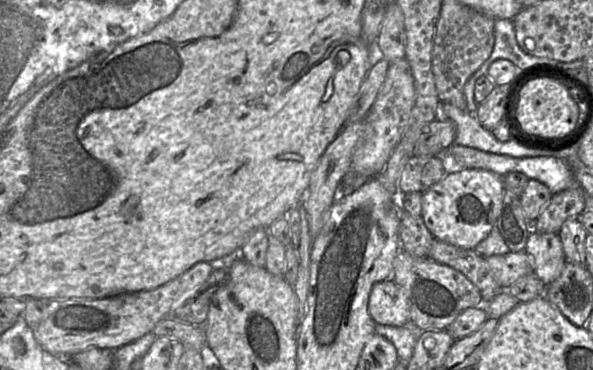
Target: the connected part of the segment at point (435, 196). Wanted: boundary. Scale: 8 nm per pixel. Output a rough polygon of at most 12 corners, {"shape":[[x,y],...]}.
{"shape":[[452,170],[422,193],[442,242],[475,249],[500,215],[503,176]]}

